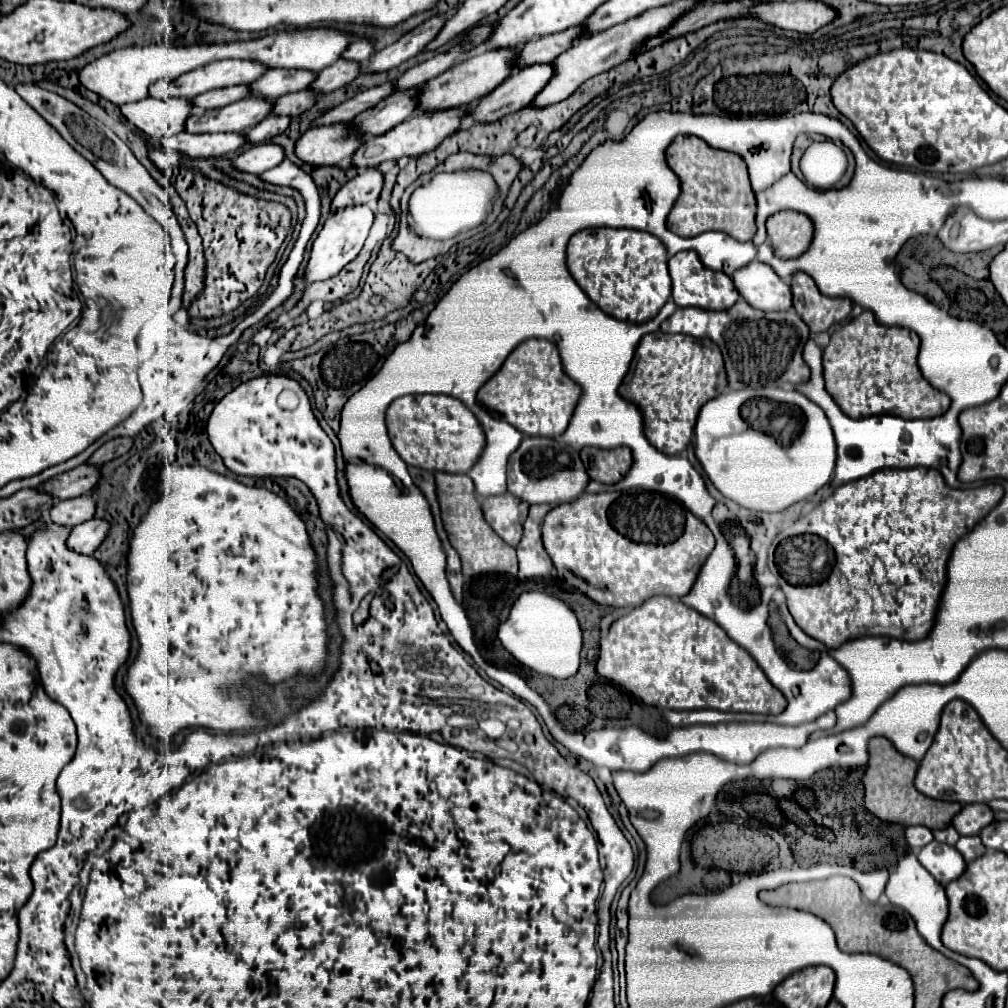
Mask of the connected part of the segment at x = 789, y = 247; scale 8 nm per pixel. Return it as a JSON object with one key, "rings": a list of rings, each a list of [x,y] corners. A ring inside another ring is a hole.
{"rings":[[[775,212],[767,218],[767,236],[771,240],[773,252],[779,258],[797,258],[801,256],[813,236],[811,220],[801,212]]]}

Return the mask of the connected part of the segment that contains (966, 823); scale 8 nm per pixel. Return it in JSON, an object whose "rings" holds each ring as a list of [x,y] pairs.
{"rings":[[[967,804],[955,816],[953,826],[961,836],[973,836],[979,834],[991,822],[993,822],[993,810],[987,804]]]}

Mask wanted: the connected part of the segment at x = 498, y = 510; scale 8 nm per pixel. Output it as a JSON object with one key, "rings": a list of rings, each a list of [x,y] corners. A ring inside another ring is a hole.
{"rings":[[[509,492],[499,496],[481,498],[481,510],[487,524],[509,544],[517,546],[523,536],[523,524],[527,520],[529,504],[511,496]]]}

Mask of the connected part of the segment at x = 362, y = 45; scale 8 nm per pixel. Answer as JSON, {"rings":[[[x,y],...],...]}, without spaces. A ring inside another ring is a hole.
{"rings":[[[353,40],[341,58],[351,60],[351,62],[365,62],[367,56],[371,54],[373,54],[373,44],[369,40]]]}

